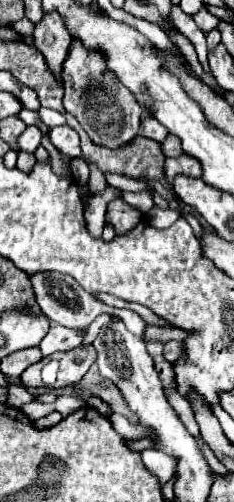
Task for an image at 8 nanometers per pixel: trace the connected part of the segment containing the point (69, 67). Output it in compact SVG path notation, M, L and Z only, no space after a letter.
M72 43L68 59L64 61L62 69L64 79L64 109L76 121L82 125L82 129L88 133L88 137L102 147L124 147L128 145L138 133L140 133L140 119L142 119L142 107L132 99L130 91L126 87L120 87L108 71L104 71L104 59L92 51L84 51L80 43Z

